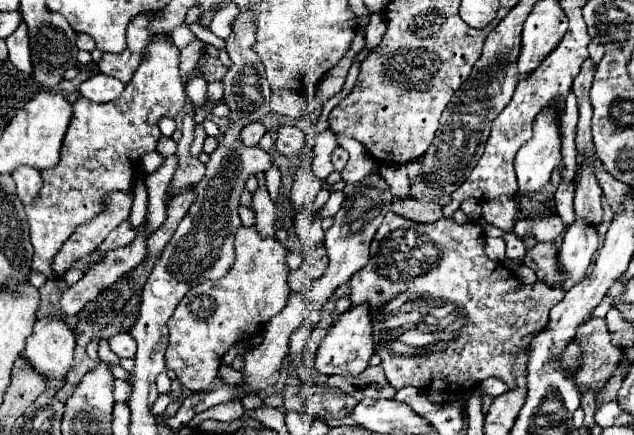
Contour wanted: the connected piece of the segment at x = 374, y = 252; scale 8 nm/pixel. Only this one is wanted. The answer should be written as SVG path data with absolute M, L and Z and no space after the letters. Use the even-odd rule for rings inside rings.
M388 212L386 216L384 216L384 222L380 224L380 228L378 228L378 232L376 232L376 236L374 236L374 240L372 240L372 244L370 244L370 262L368 262L368 266L364 266L364 270L360 270L360 274L354 274L352 276L352 280L350 280L350 290L352 290L352 294L350 294L350 300L352 306L357 306L358 304L362 304L362 302L368 302L370 304L370 318L372 318L372 322L384 322L384 320L388 320L388 316L390 316L390 312L386 312L386 304L388 302L392 302L392 298L396 298L396 294L414 294L414 296L418 296L418 298L422 298L422 302L430 302L430 300L436 300L436 308L438 308L438 300L440 300L440 316L436 314L436 318L434 318L434 314L430 312L430 308L432 306L428 306L428 310L424 310L424 304L422 304L422 314L416 318L416 320L422 320L422 322L438 322L438 326L442 328L442 326L446 326L446 322L450 322L450 336L448 336L448 342L436 342L436 346L432 346L432 348L428 348L428 350L420 350L420 354L416 352L416 354L396 354L390 346L380 346L378 344L378 350L376 350L376 354L380 354L380 358L382 358L382 368L384 368L384 372L386 372L386 378L388 378L388 382L394 386L394 388L402 388L402 386L414 386L414 388L420 388L420 390L444 390L444 392L458 392L458 390L470 390L470 388L474 388L474 386L478 386L482 380L486 380L486 378L500 378L500 380L504 380L508 386L514 386L514 382L512 382L512 354L516 354L516 348L520 348L520 346L524 346L524 342L528 342L528 338L536 332L536 330L540 330L540 328L544 328L546 324L548 324L548 310L564 296L564 292L560 292L560 290L556 290L556 288L550 288L546 282L542 282L542 280L538 280L538 282L534 282L534 284L522 284L516 276L514 276L514 272L510 272L506 266L498 266L498 262L492 262L486 254L484 254L484 232L482 232L482 228L478 226L478 224L474 224L474 222L466 222L466 224L456 224L454 220L450 220L450 218L440 218L438 222L434 222L434 224L420 224L420 222L410 222L410 220L406 220L404 216L398 216L398 214L392 214L392 212Z

